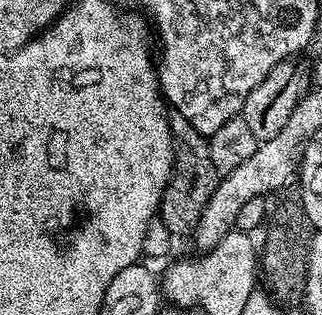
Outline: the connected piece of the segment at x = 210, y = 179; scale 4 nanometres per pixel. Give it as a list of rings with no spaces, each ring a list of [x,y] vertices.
[[[172,112],[171,138],[175,140],[175,167],[171,170],[171,178],[163,188],[163,198],[159,204],[157,217],[164,221],[172,238],[179,239],[194,234],[203,209],[209,203],[215,188],[219,185],[221,174],[213,167],[213,155],[209,155],[209,140],[197,130],[181,114]]]

